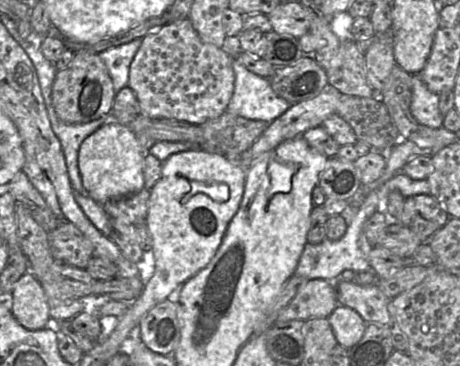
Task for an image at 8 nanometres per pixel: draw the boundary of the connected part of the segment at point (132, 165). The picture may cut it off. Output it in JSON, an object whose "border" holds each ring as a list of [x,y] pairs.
{"border":[[[108,123],[89,135],[78,153],[83,187],[99,204],[133,195],[144,188],[144,156],[135,133],[124,124]]]}

